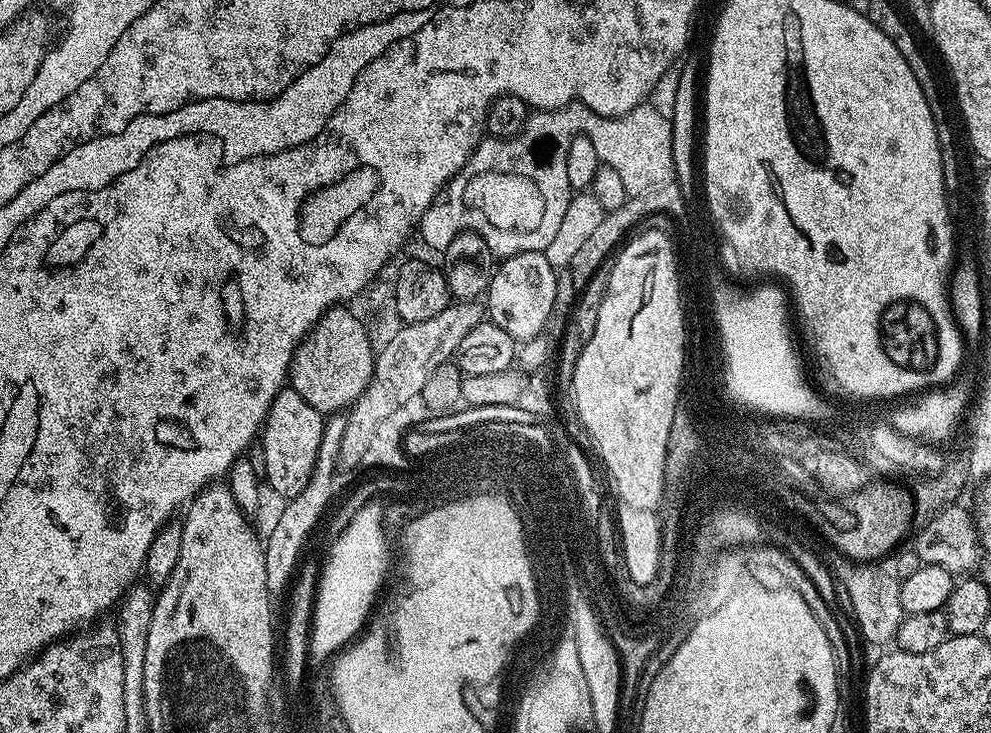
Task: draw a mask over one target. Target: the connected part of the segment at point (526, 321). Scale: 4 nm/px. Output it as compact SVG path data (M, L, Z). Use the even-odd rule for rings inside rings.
M523 252L501 259L488 284L487 319L502 326L502 330L506 330L506 334L510 334L518 342L536 338L548 328L548 319L556 304L556 276L557 269L550 266L543 252Z

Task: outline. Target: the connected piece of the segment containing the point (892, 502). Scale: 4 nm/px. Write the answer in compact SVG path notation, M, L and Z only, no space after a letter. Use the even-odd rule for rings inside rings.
M876 478L873 484L861 487L856 495L860 497L860 508L856 508L856 528L860 532L844 532L844 536L836 536L840 547L835 551L848 557L849 560L876 562L888 555L897 547L896 544L913 527L916 515L913 495L907 487L893 482L888 478Z

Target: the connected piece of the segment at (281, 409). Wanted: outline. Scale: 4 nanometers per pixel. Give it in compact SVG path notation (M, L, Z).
M290 386L281 388L274 398L262 429L266 472L264 480L283 498L302 494L312 477L314 462L318 458L318 445L322 443L325 417L302 394Z

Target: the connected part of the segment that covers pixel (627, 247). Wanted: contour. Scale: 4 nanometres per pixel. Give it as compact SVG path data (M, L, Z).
M637 231L633 238L636 244L632 243L631 240L628 240L627 243L623 245L615 253L614 259L612 260L612 272L608 276L608 289L604 292L604 297L602 298L602 306L598 310L598 322L594 326L592 331L592 337L583 344L579 349L580 357L576 360L576 365L572 368L572 404L576 407L574 410L575 418L583 418L584 424L588 424L591 436L596 436L598 442L598 448L595 451L595 455L599 456L601 452L604 452L604 455L598 458L599 463L602 465L603 471L606 472L609 468L612 468L612 477L614 478L615 484L620 484L620 493L624 499L625 505L629 509L640 508L640 510L646 510L650 505L656 504L657 498L660 496L660 460L664 460L664 439L666 434L670 431L670 422L673 421L673 415L675 409L671 406L673 396L676 396L676 389L678 388L677 376L679 375L680 370L680 308L676 308L676 279L672 277L672 252L668 252L668 240L664 240L664 236L656 236L656 232L652 232L652 236L643 236L641 231Z

